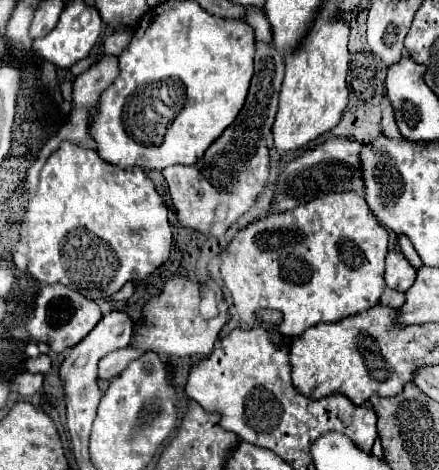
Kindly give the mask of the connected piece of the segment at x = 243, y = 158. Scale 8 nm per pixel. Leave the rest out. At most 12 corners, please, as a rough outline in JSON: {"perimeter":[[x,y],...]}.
{"perimeter":[[256,43],[236,121],[162,171],[184,227],[214,235],[268,181],[284,57]]}

